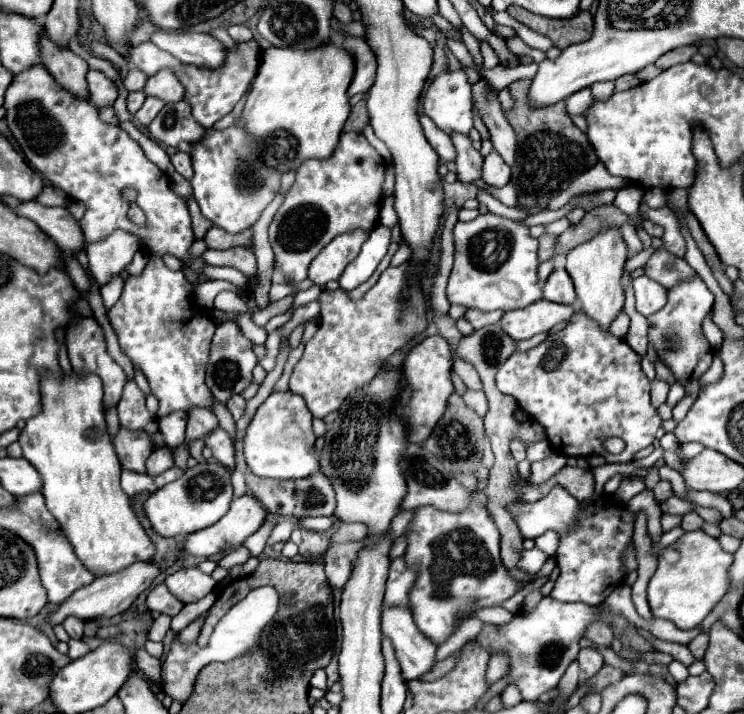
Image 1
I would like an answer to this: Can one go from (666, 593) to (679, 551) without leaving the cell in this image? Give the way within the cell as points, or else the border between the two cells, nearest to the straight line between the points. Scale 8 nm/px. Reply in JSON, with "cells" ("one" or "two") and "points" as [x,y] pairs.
{"cells":"one","points":[[693,573]]}

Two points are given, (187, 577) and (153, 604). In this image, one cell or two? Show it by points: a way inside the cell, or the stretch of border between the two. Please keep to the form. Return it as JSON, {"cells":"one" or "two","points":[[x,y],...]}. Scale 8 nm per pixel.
{"cells":"two","points":[[164,582],[168,590],[185,605]]}

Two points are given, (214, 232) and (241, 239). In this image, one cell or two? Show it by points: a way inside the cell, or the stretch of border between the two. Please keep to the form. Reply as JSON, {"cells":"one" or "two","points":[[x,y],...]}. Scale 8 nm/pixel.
{"cells":"one","points":[[226,240]]}

